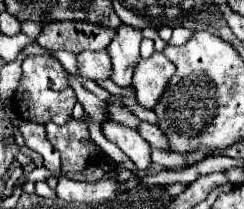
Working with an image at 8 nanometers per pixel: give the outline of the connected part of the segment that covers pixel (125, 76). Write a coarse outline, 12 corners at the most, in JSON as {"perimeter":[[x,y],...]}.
{"perimeter":[[122,24],[108,46],[112,80],[132,86],[142,32]]}

